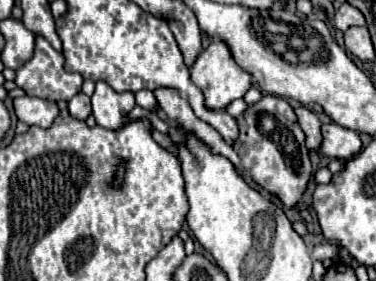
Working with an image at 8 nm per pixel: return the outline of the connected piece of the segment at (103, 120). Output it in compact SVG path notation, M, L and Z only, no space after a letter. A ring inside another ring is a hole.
M98 81L92 95L92 113L96 123L104 129L116 131L128 123L128 115L136 105L134 93L116 93L108 83Z

